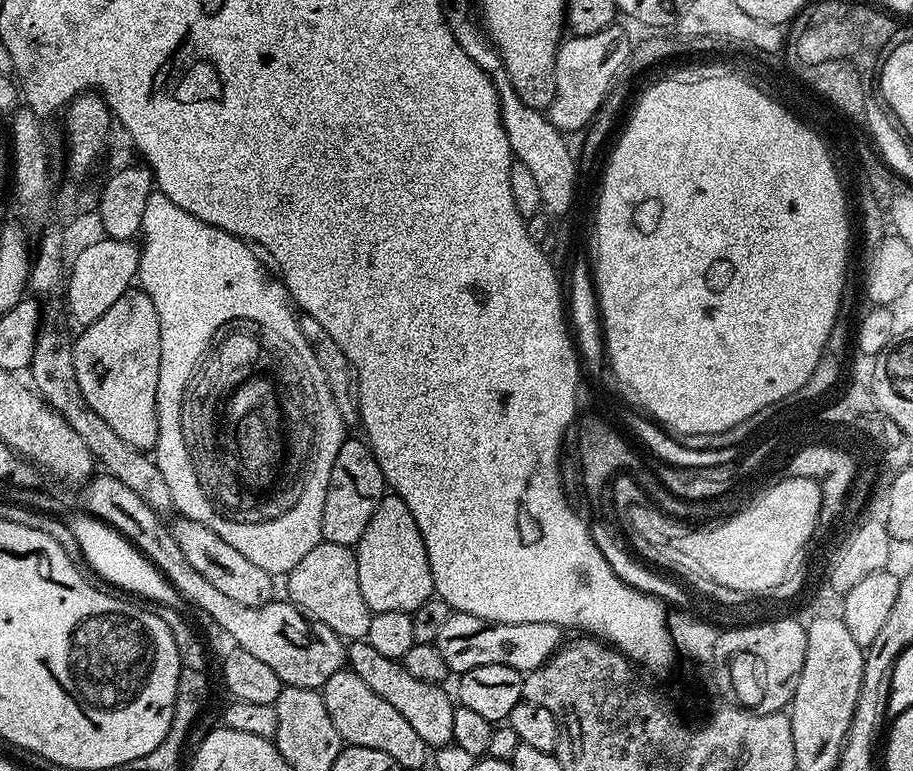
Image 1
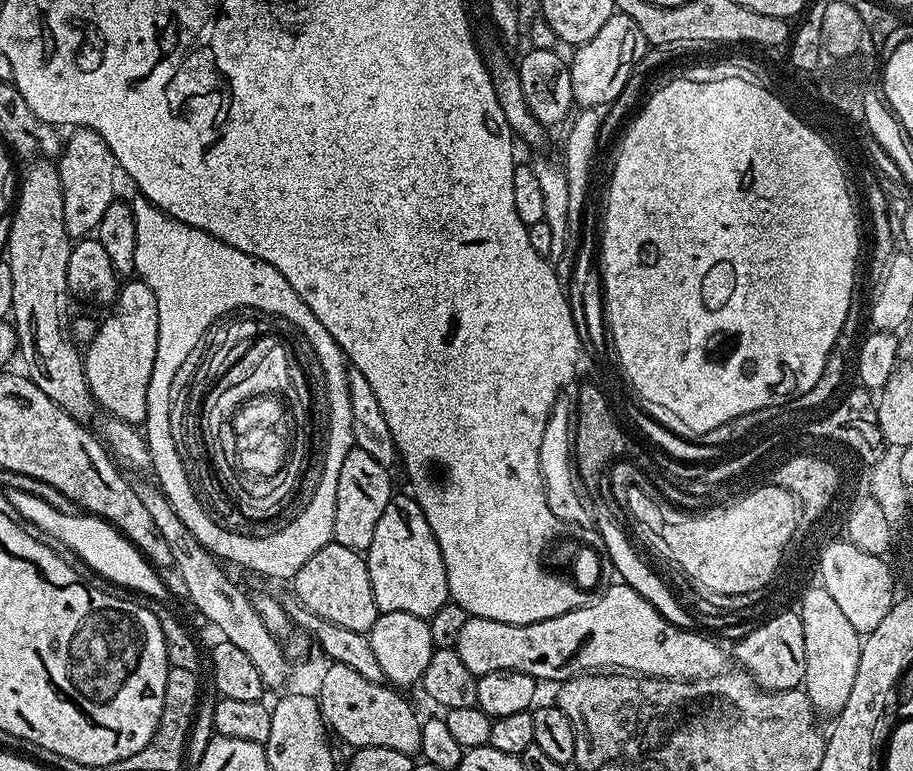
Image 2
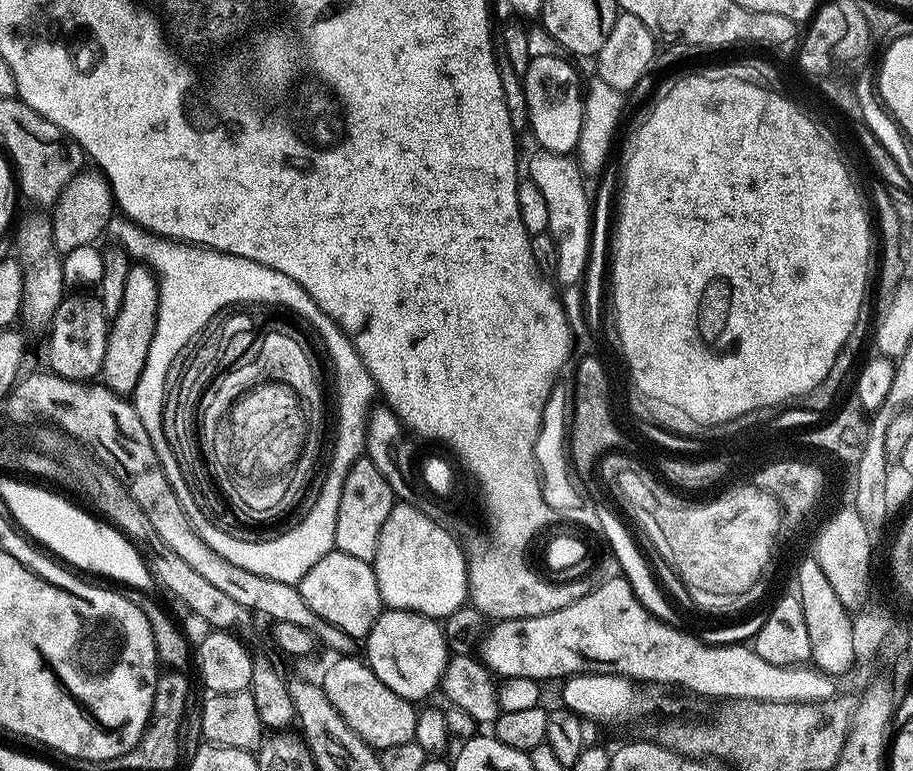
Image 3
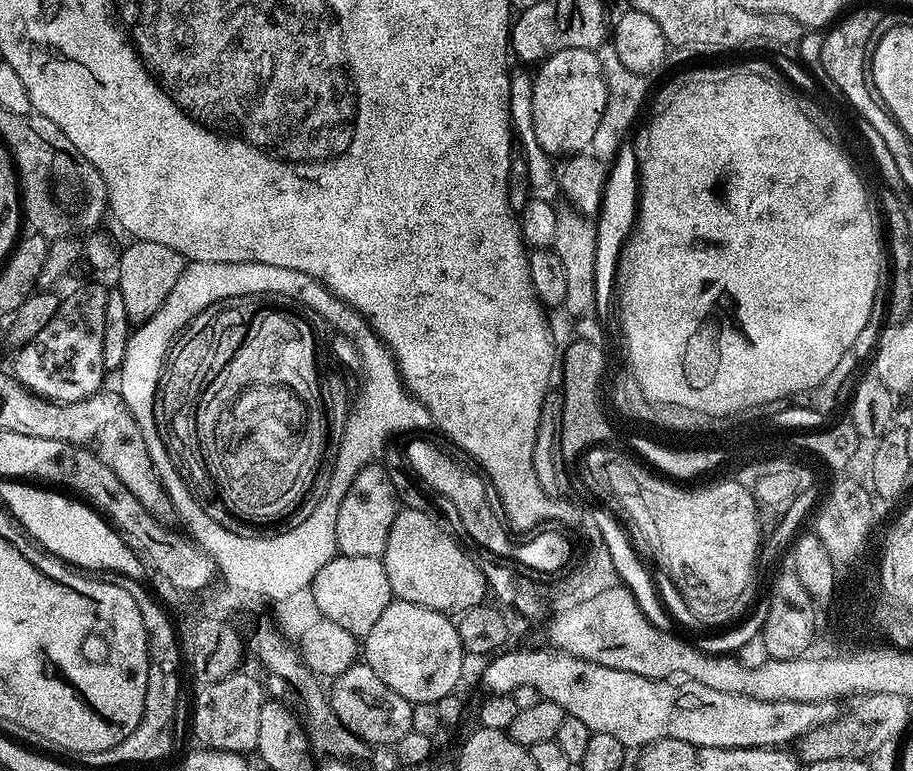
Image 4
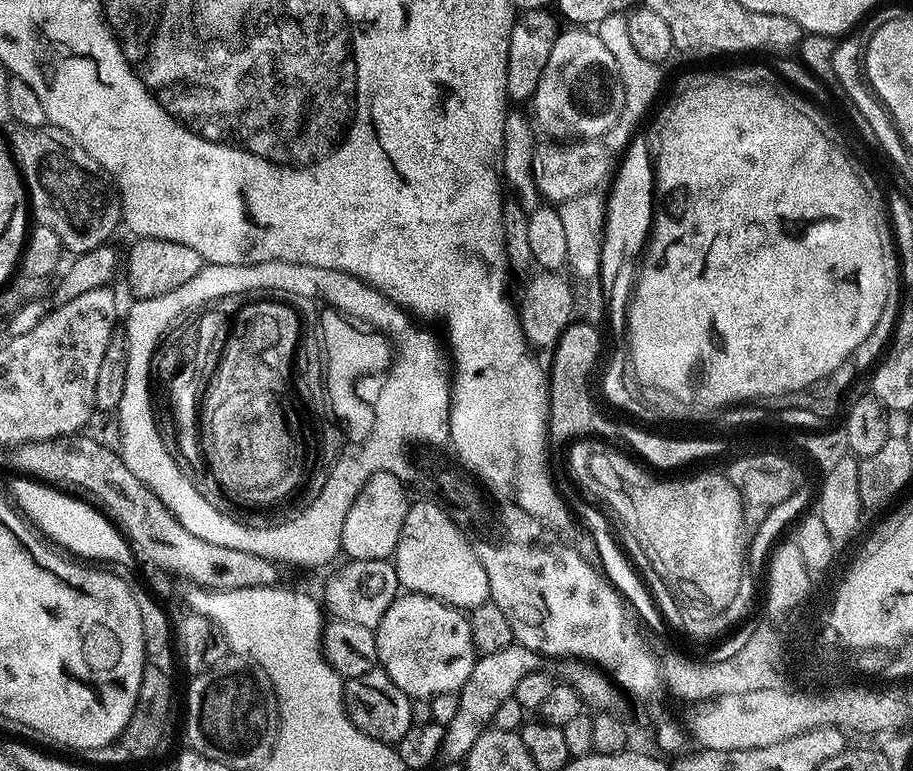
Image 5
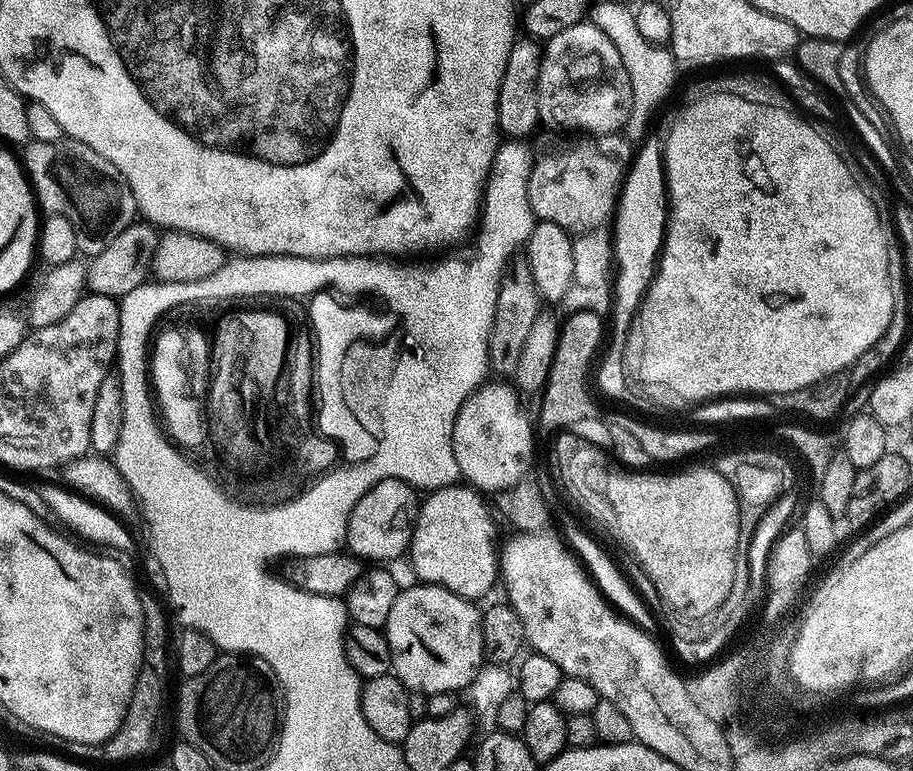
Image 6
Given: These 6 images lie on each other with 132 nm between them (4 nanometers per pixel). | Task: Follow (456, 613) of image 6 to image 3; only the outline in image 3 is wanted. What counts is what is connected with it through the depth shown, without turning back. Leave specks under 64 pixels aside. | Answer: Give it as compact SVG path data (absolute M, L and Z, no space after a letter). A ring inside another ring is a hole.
M388 608L381 611L374 622L366 643L367 664L386 686L390 686L390 690L394 690L394 694L413 702L424 702L420 700L441 687L450 653L444 640L444 629L433 617L406 612L403 608Z

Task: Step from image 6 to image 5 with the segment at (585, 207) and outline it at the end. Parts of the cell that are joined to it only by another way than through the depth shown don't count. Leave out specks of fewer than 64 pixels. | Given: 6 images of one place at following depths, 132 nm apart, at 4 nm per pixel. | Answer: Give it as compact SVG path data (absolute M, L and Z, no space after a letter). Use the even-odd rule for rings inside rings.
M584 138L579 142L537 143L536 153L532 159L532 182L535 191L545 196L545 201L560 206L563 200L576 200L587 192L592 192L613 171L612 160L603 143L592 138Z

